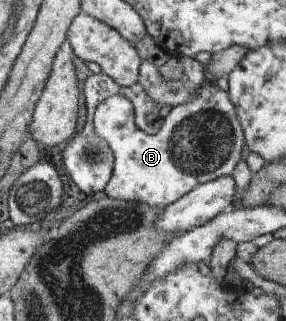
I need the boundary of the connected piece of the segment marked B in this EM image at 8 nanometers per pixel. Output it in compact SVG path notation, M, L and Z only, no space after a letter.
M207 84L196 88L188 103L173 107L162 128L150 135L136 125L135 107L123 95L97 105L93 116L97 136L117 154L117 174L104 191L114 199L165 208L196 186L233 174L240 162L244 127L228 92Z

